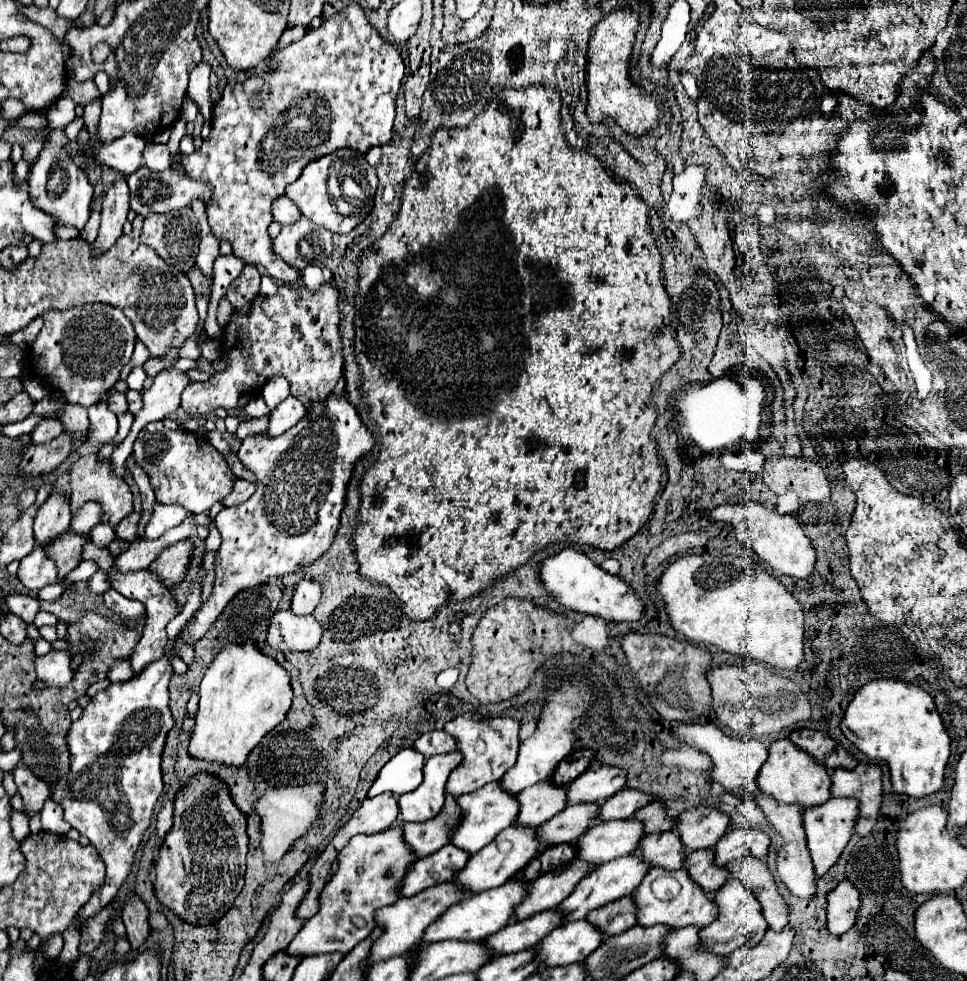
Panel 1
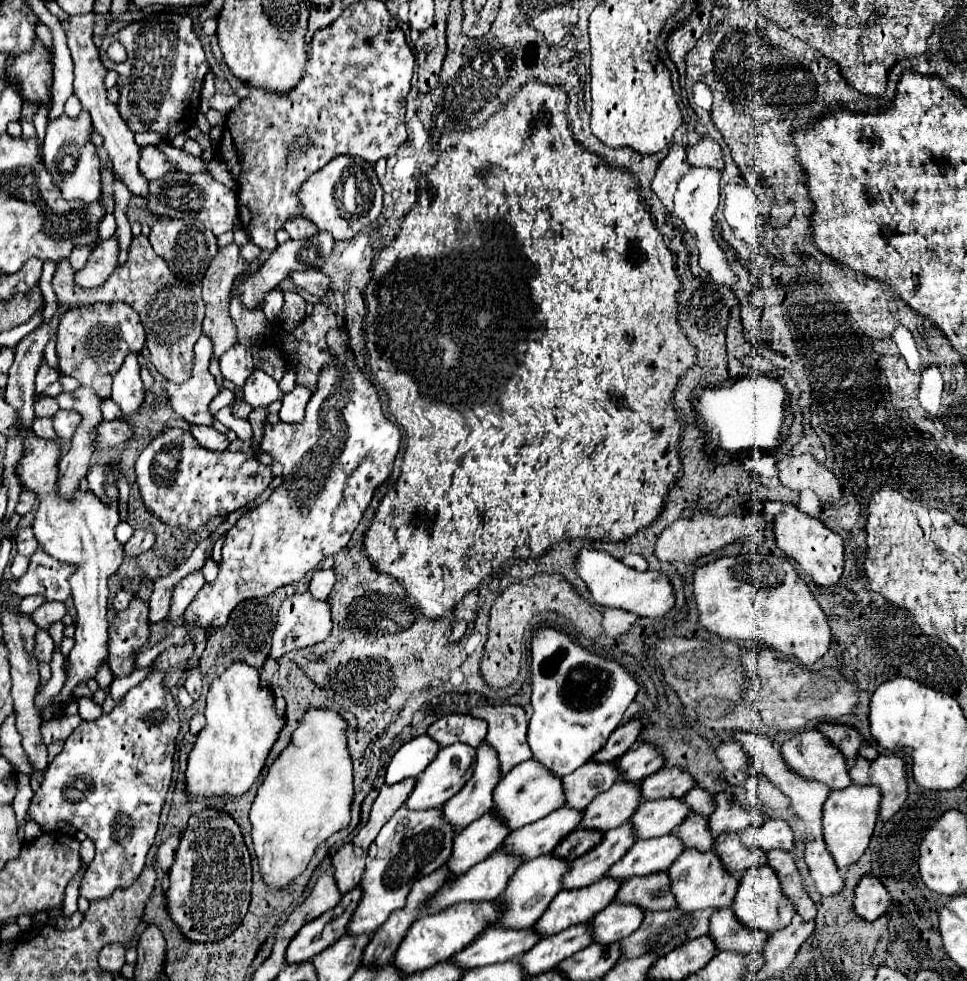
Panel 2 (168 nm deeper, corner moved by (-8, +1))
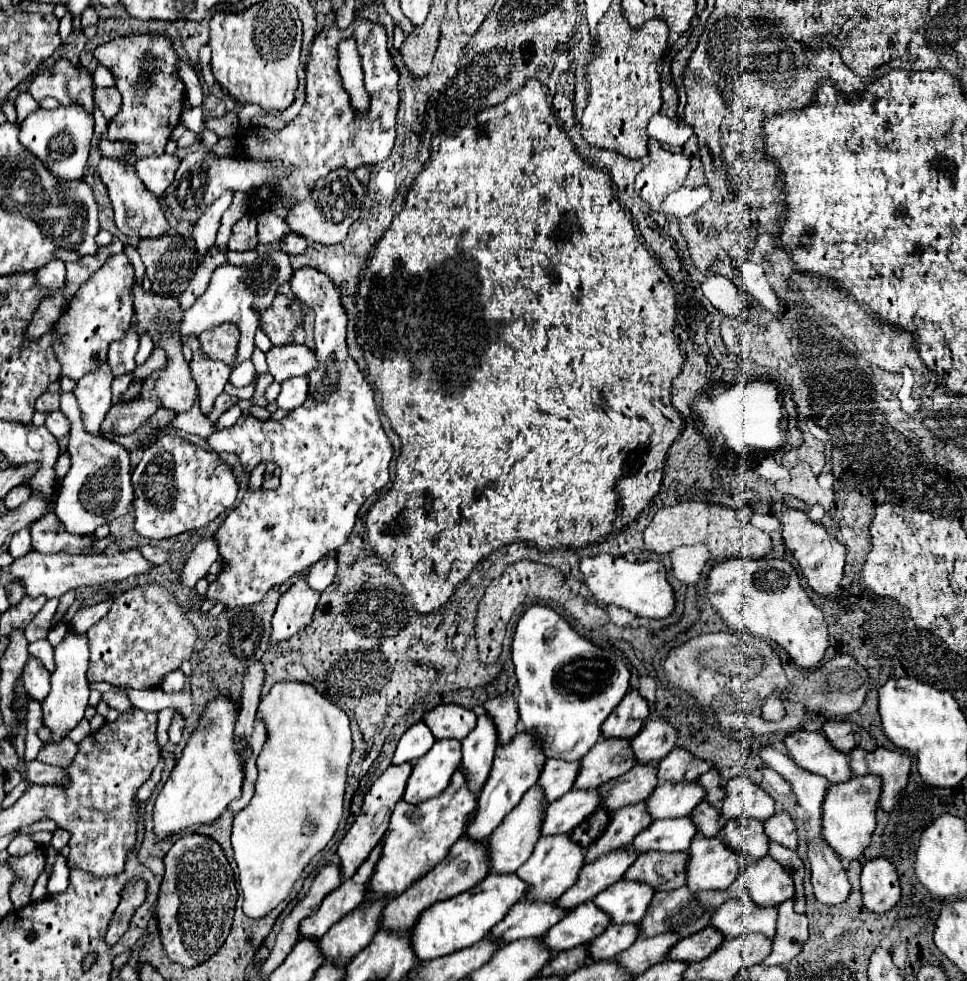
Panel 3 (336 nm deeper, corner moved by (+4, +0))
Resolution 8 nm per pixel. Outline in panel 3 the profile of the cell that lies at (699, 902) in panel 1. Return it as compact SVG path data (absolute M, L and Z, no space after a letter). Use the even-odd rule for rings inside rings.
M695 834L687 862L687 888L695 894L701 890L727 890L739 874L737 852L731 852L719 838Z

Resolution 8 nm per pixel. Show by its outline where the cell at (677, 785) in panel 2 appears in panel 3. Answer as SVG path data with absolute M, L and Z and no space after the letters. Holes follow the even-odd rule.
M671 750L657 766L659 782L693 782L707 770L711 770L711 762L697 760L687 750Z

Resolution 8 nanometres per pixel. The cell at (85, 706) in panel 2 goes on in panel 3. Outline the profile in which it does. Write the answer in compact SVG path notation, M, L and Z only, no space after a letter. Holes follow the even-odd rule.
M83 718L81 720L81 724L77 724L75 726L75 730L71 732L71 734L67 734L73 742L81 742L85 736L89 736L91 734L91 726L89 726L89 720L87 718Z

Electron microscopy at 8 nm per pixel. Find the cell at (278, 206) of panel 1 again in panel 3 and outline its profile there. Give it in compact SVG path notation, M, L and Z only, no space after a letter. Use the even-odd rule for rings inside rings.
M289 232L289 234L281 240L281 250L291 252L293 256L297 256L297 254L301 254L301 252L307 250L307 240L305 240L303 236L295 234L295 232Z

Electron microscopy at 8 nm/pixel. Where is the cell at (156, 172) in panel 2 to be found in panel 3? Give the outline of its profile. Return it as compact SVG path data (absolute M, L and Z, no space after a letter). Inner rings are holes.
M163 154L163 156L139 158L133 164L133 168L135 168L137 176L141 178L141 182L145 184L145 188L161 198L163 192L167 190L167 184L171 184L179 164L181 164L179 156Z

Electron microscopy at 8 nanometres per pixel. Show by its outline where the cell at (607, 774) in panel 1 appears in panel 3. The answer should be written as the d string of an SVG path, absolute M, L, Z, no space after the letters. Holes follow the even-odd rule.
M651 718L639 732L639 736L631 738L631 750L633 758L639 764L649 764L649 762L659 762L663 756L667 756L675 748L677 732L673 730L671 724L667 724L661 718Z

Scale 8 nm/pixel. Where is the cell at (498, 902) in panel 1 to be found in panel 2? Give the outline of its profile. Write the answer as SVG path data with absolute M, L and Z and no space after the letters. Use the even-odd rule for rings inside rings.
M539 855L531 859L531 863L523 863L515 875L509 881L509 887L499 895L503 899L507 911L503 913L503 919L499 923L493 923L493 927L531 927L537 923L539 915L549 907L553 897L561 891L563 875L569 871L569 863L563 863L563 859L555 859L555 855Z

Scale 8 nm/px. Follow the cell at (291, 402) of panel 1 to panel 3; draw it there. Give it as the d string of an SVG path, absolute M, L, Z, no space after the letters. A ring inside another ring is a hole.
M297 376L297 378L289 378L281 384L281 392L277 398L277 406L281 410L295 410L305 402L307 396L307 378L305 376Z

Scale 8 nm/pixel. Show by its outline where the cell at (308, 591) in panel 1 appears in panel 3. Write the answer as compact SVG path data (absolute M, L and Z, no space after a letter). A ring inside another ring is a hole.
M329 558L329 560L319 560L315 566L311 566L309 574L307 574L307 584L311 590L315 592L323 592L331 582L333 582L333 576L335 576L335 558Z

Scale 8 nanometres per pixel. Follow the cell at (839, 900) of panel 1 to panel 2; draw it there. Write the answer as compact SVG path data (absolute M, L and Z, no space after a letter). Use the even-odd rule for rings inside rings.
M867 873L855 889L855 913L863 921L875 921L877 917L885 915L887 907L891 905L891 897L883 887L881 879Z

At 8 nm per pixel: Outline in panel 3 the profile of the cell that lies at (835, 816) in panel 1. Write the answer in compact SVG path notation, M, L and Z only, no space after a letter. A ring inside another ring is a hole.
M853 776L847 782L831 784L827 796L823 800L823 816L821 816L821 836L827 846L841 858L841 860L855 860L871 840L875 830L875 810L879 802L881 780L879 776Z

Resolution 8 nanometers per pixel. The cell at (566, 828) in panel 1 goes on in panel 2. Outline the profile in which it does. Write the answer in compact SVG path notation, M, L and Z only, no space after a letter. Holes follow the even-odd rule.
M617 781L609 791L597 795L589 803L581 825L605 833L629 821L629 817L635 813L635 807L639 807L641 801L643 797L639 791L639 783Z

